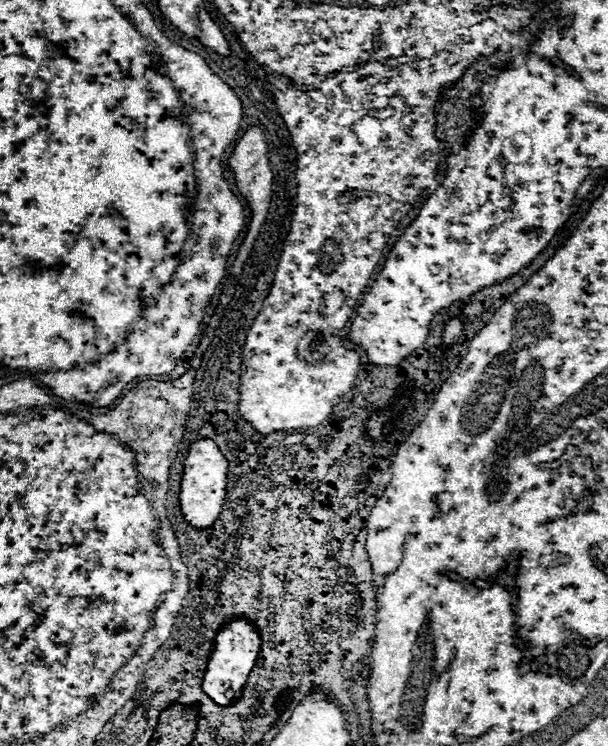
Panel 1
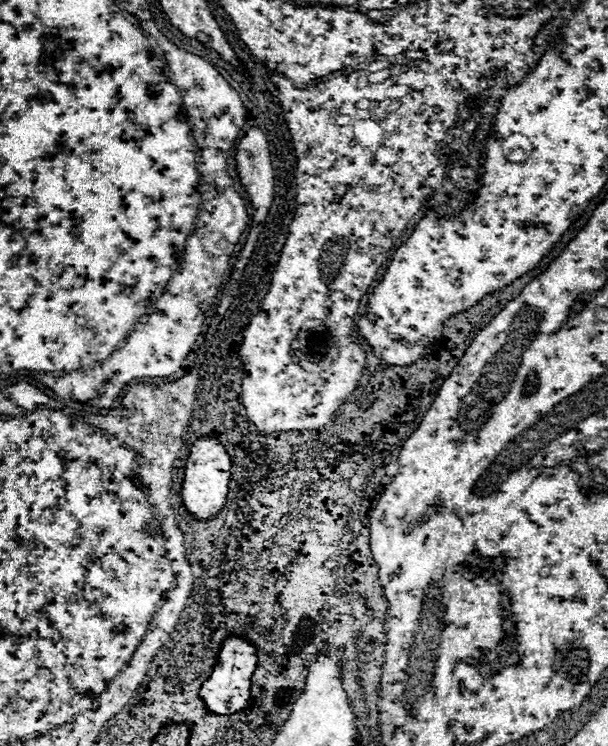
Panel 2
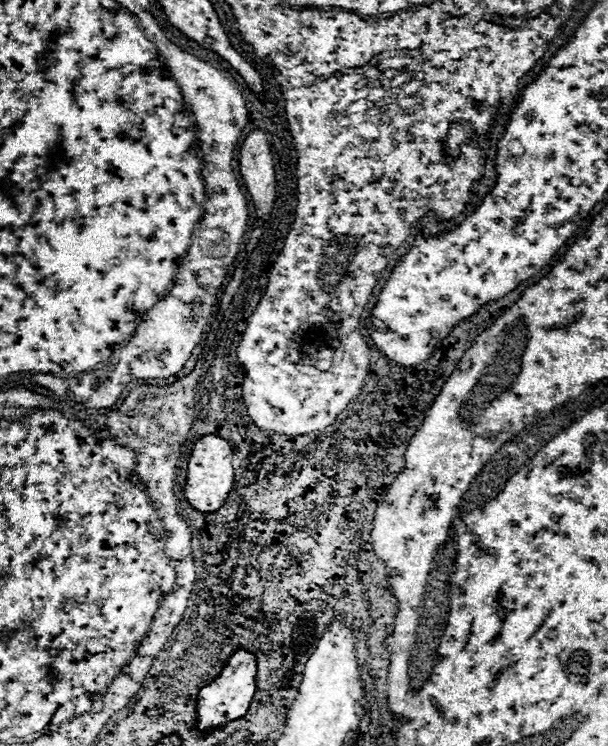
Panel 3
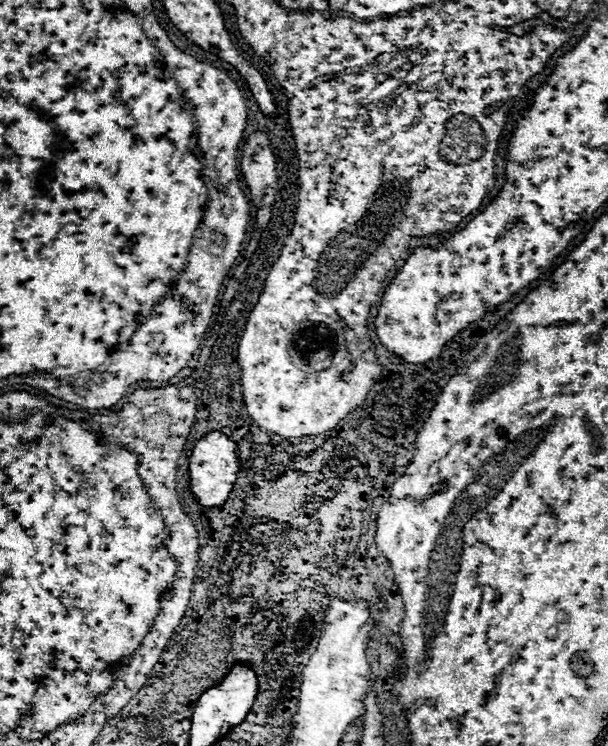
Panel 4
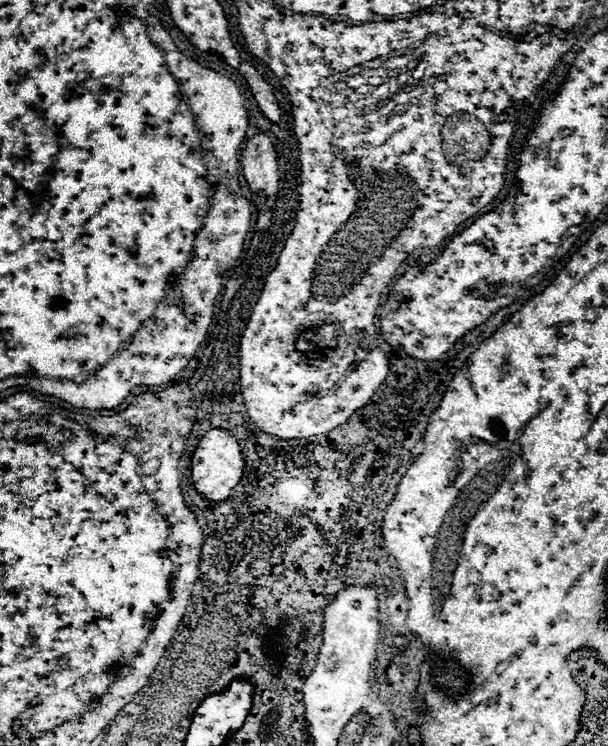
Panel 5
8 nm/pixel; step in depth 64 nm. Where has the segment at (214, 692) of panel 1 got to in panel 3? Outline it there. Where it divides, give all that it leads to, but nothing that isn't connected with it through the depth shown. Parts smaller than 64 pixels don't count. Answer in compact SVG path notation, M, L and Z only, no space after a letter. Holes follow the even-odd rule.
M238 648L218 674L208 686L204 686L198 694L198 728L210 728L234 718L240 718L248 712L250 702L256 694L256 656Z

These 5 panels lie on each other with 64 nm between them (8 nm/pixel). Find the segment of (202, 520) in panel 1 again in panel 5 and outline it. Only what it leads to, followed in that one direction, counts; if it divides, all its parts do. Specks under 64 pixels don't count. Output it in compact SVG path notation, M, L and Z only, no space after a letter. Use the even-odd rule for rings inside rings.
M220 428L208 430L192 454L192 484L196 492L206 500L222 502L230 496L232 488L240 482L242 470L244 470L244 456L240 452L236 438L228 436L228 432Z

